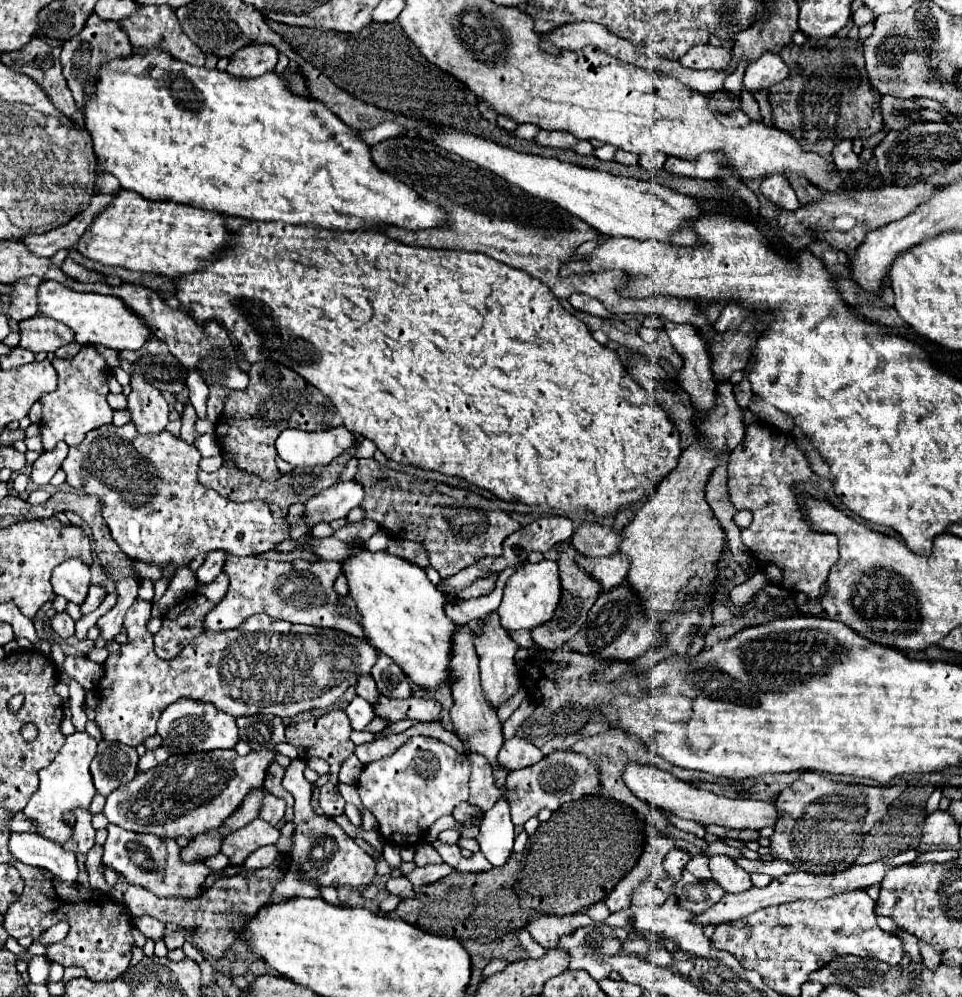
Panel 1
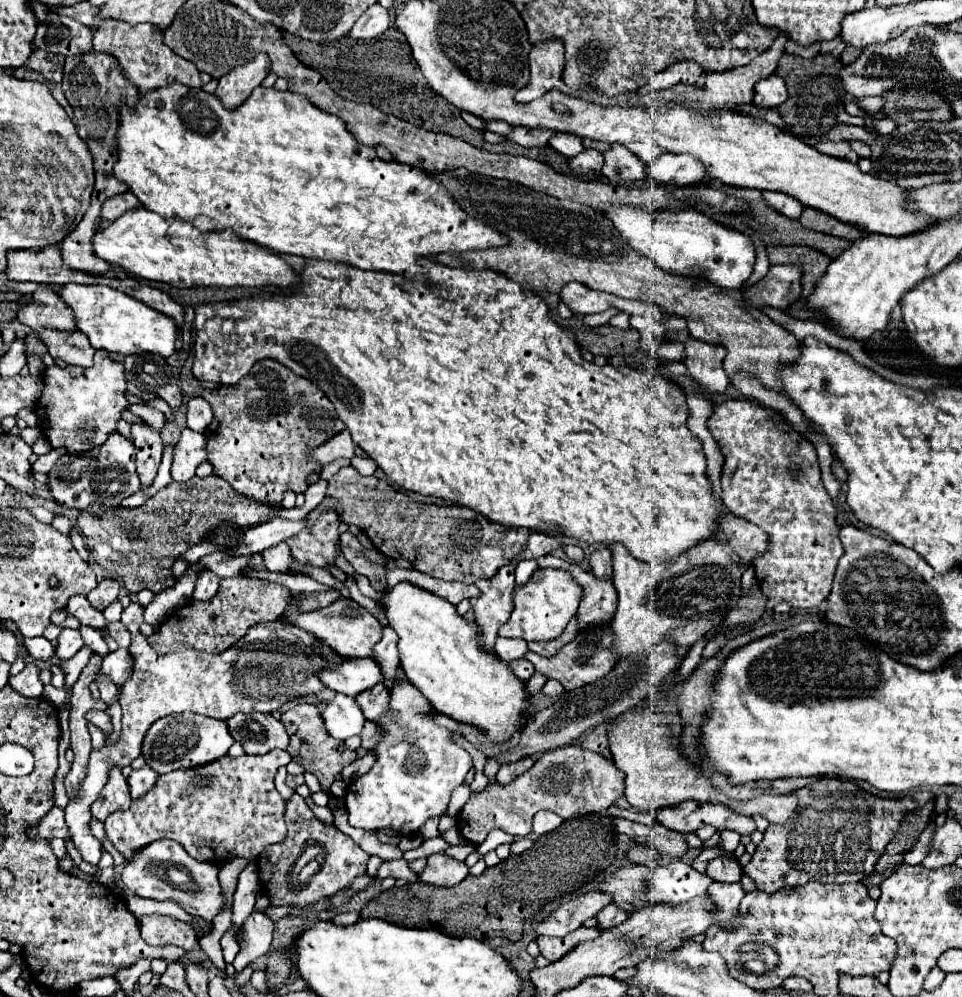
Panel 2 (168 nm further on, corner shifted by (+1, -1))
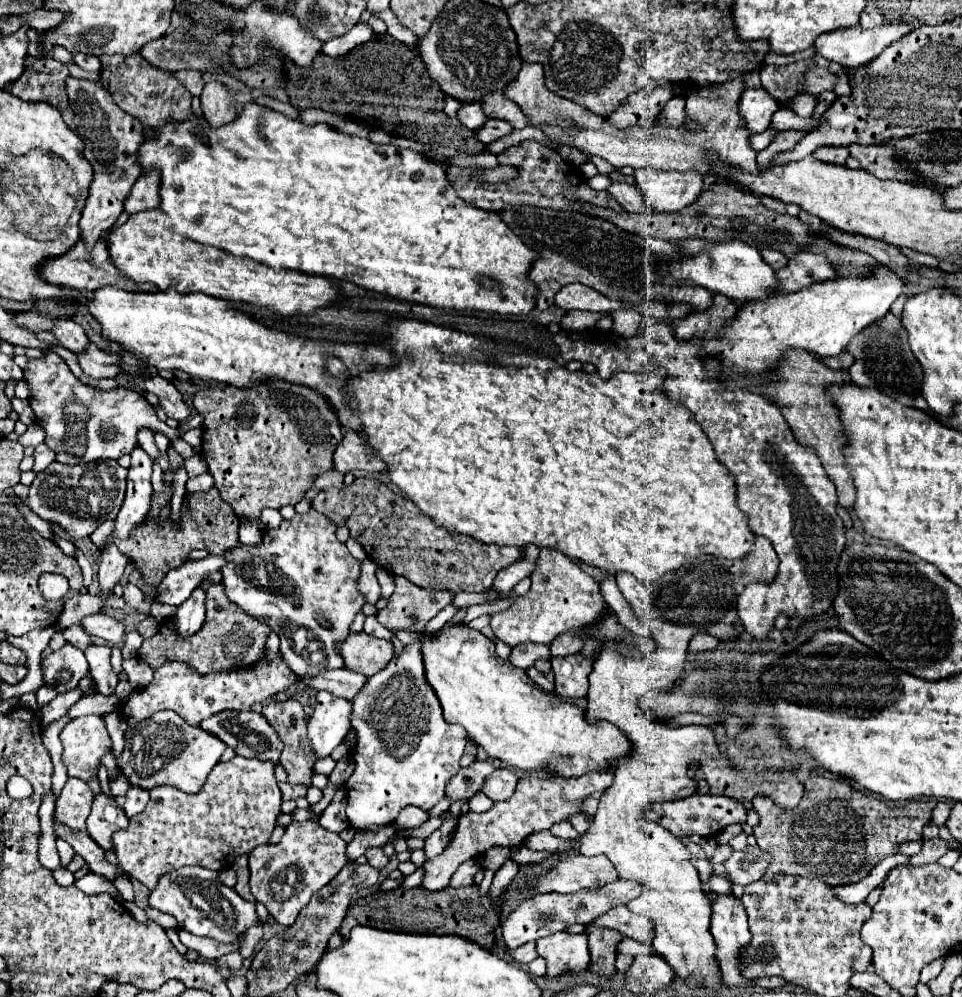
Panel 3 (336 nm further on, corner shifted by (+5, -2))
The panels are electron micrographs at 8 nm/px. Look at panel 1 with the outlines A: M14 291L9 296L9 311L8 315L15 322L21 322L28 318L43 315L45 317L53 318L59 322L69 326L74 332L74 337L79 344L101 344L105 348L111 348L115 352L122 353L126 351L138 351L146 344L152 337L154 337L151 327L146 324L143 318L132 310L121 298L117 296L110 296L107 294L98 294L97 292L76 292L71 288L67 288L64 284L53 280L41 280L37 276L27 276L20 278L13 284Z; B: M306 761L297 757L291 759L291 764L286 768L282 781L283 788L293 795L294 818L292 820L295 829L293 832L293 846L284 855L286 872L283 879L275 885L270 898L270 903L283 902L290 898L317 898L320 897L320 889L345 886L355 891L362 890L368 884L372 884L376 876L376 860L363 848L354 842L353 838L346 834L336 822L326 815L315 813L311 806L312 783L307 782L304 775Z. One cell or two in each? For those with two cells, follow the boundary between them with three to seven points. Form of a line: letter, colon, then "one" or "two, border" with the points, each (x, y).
A: two, border (43, 280), (37, 288), (40, 314)
B: two, border (287, 870), (294, 868), (302, 881), (315, 884), (320, 888)

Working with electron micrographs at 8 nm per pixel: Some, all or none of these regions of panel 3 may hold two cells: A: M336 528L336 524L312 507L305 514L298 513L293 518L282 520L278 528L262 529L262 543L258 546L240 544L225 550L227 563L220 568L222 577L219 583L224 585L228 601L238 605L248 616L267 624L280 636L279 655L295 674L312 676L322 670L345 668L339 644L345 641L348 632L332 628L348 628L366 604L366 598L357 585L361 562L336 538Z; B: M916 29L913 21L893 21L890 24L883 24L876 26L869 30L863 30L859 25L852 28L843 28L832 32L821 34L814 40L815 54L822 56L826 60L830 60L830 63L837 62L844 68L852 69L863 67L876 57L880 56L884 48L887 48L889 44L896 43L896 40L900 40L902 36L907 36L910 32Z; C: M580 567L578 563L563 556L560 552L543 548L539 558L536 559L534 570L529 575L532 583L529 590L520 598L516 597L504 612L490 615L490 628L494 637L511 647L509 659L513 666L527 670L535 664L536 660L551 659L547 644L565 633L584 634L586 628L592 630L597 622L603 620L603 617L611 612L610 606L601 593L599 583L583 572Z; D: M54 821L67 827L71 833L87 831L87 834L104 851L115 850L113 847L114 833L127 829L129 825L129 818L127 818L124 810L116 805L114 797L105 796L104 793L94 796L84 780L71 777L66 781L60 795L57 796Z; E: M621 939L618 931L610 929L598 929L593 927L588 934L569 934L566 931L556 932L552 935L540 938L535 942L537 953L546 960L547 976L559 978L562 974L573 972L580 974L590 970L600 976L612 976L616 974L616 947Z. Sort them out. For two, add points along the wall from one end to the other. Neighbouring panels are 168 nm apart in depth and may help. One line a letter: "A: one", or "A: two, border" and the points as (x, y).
A: one
B: one
C: two, border (546, 644), (544, 642), (528, 641), (518, 642), (511, 647)
D: two, border (95, 796), (85, 820), (87, 830)
E: two, border (587, 934), (590, 955), (589, 967)

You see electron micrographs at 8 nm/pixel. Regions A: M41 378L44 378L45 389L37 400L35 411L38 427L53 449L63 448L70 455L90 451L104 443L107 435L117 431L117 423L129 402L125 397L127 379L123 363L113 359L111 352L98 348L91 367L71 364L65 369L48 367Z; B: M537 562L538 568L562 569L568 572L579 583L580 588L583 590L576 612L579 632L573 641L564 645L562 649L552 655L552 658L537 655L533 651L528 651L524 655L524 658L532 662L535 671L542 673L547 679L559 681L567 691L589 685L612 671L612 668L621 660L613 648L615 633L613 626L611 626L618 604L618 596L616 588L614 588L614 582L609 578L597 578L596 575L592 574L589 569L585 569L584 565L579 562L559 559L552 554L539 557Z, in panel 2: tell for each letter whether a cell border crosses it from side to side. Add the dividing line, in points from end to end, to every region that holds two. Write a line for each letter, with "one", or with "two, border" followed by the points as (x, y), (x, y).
A: one
B: two, border (610, 622), (587, 626), (579, 630)

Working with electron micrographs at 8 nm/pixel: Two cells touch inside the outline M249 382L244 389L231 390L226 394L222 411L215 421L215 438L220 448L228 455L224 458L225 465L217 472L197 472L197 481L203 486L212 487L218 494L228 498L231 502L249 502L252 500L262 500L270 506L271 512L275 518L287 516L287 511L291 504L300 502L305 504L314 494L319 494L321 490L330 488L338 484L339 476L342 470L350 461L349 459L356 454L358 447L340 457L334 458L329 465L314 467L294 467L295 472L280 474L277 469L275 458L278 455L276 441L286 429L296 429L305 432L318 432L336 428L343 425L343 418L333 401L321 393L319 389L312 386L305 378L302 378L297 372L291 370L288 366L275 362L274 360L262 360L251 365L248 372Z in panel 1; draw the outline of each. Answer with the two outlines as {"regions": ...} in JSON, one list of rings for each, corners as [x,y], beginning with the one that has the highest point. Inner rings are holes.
{"regions":[[[[268,359],[259,361],[251,365],[248,378],[247,387],[226,394],[221,414],[214,420],[214,435],[228,454],[225,464],[232,464],[261,481],[276,482],[281,474],[275,462],[278,455],[275,444],[283,430],[325,431],[343,425],[343,418],[328,396],[284,364]]],[[[354,447],[351,451],[340,457],[334,458],[329,465],[314,467],[294,467],[295,472],[282,474],[276,482],[261,481],[261,478],[254,477],[252,474],[242,473],[236,466],[225,464],[217,472],[197,472],[197,481],[203,486],[212,487],[218,494],[228,498],[231,502],[249,502],[252,500],[262,500],[266,505],[270,506],[271,512],[275,518],[283,518],[287,516],[287,511],[291,504],[300,502],[305,504],[314,494],[319,494],[321,490],[330,488],[334,484],[338,484],[339,476],[342,470],[350,461],[349,459],[356,454],[358,447]]]]}

